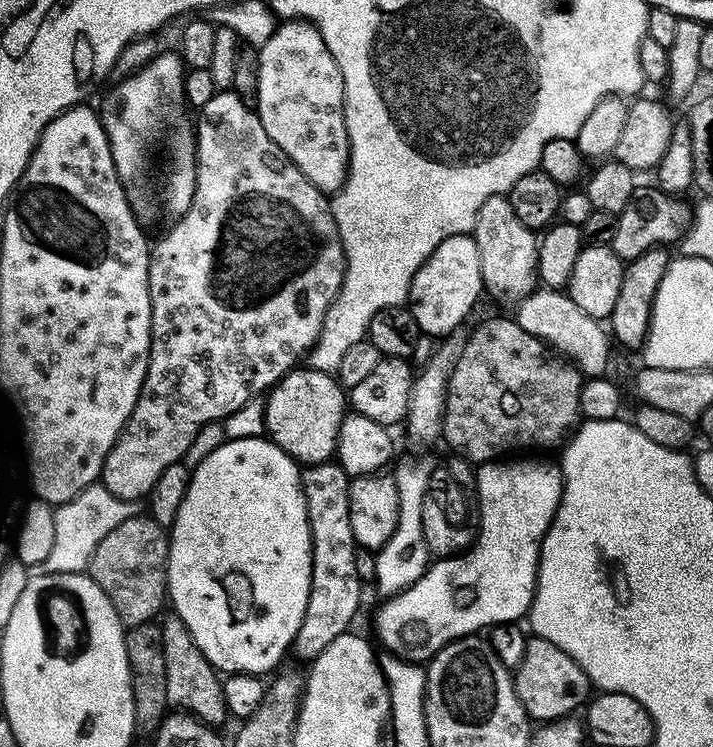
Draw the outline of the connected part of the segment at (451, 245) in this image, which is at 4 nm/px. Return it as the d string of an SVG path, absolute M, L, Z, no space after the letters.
M463 232L438 242L434 254L430 254L418 274L414 274L406 304L411 308L414 322L418 322L425 337L447 338L453 335L457 331L456 327L471 314L472 307L480 300L480 292L484 291L478 242L475 235Z

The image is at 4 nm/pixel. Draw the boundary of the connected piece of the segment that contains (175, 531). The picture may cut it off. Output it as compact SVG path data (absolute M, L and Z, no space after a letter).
M259 436L241 440L226 439L212 454L207 454L200 465L192 468L192 481L186 490L186 498L182 498L182 510L178 510L178 518L170 529L167 599L176 607L173 608L175 615L186 622L186 630L190 630L194 642L198 642L198 650L202 650L202 654L206 654L208 661L221 673L245 672L251 676L264 676L271 668L278 667L280 659L287 652L289 655L290 649L295 645L312 589L312 531L306 514L300 473L297 461L271 439Z

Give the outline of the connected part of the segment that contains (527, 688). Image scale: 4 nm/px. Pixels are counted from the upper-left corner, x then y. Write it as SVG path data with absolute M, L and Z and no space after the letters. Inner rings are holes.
M535 634L527 637L525 653L521 664L514 670L514 679L518 702L522 702L532 722L551 722L571 717L576 707L579 709L587 705L594 688L586 670L582 670L582 666L578 666L566 650L558 650L554 642L546 642L546 638Z

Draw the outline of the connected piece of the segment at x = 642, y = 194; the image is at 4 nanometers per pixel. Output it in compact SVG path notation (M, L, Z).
M655 186L637 187L630 202L618 213L618 231L610 245L612 253L625 262L646 254L646 250L675 245L686 234L693 205L680 196L671 196Z

